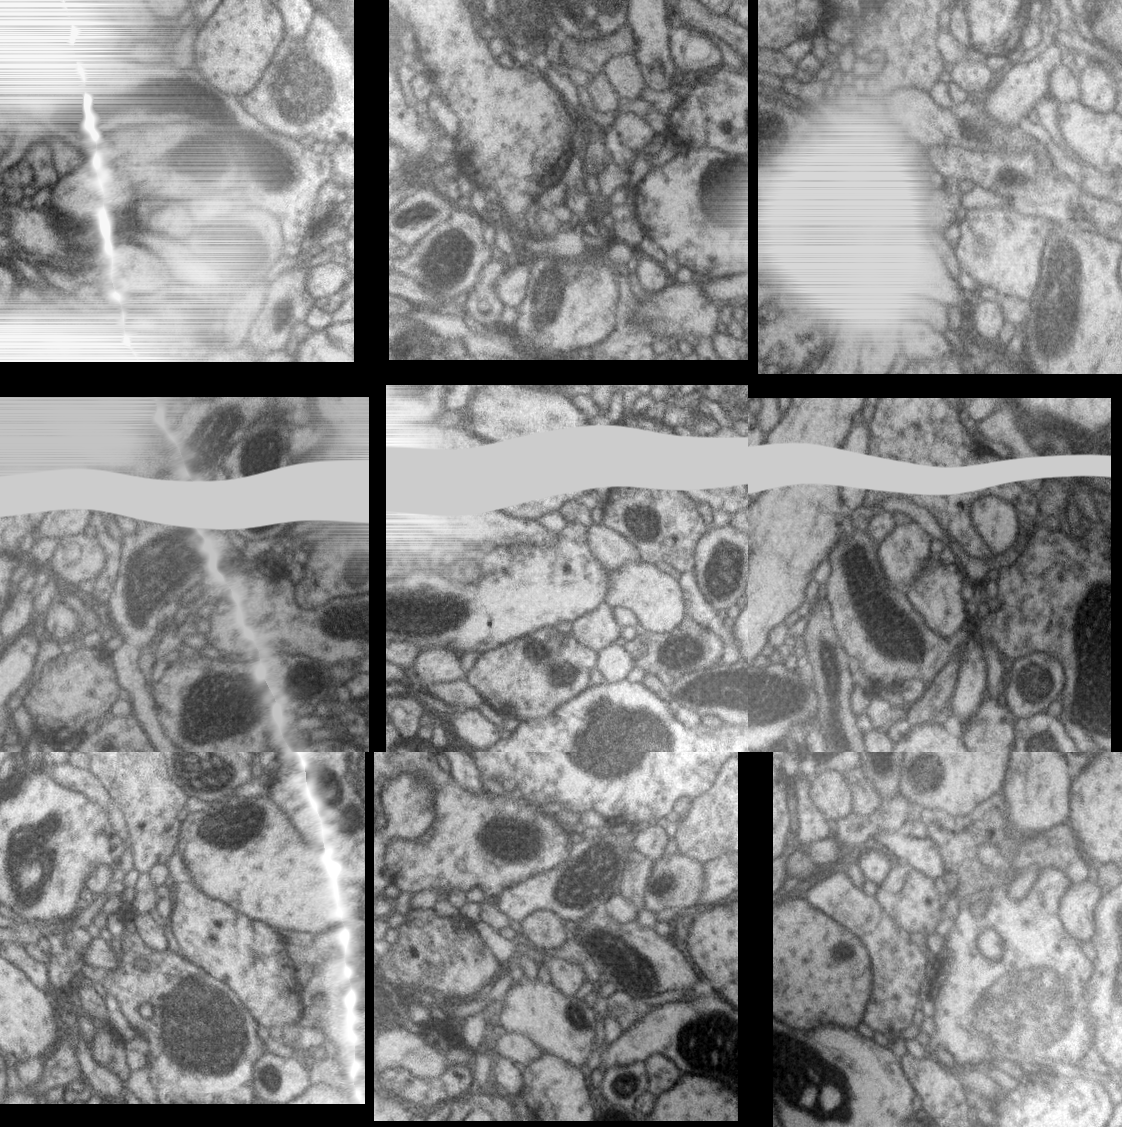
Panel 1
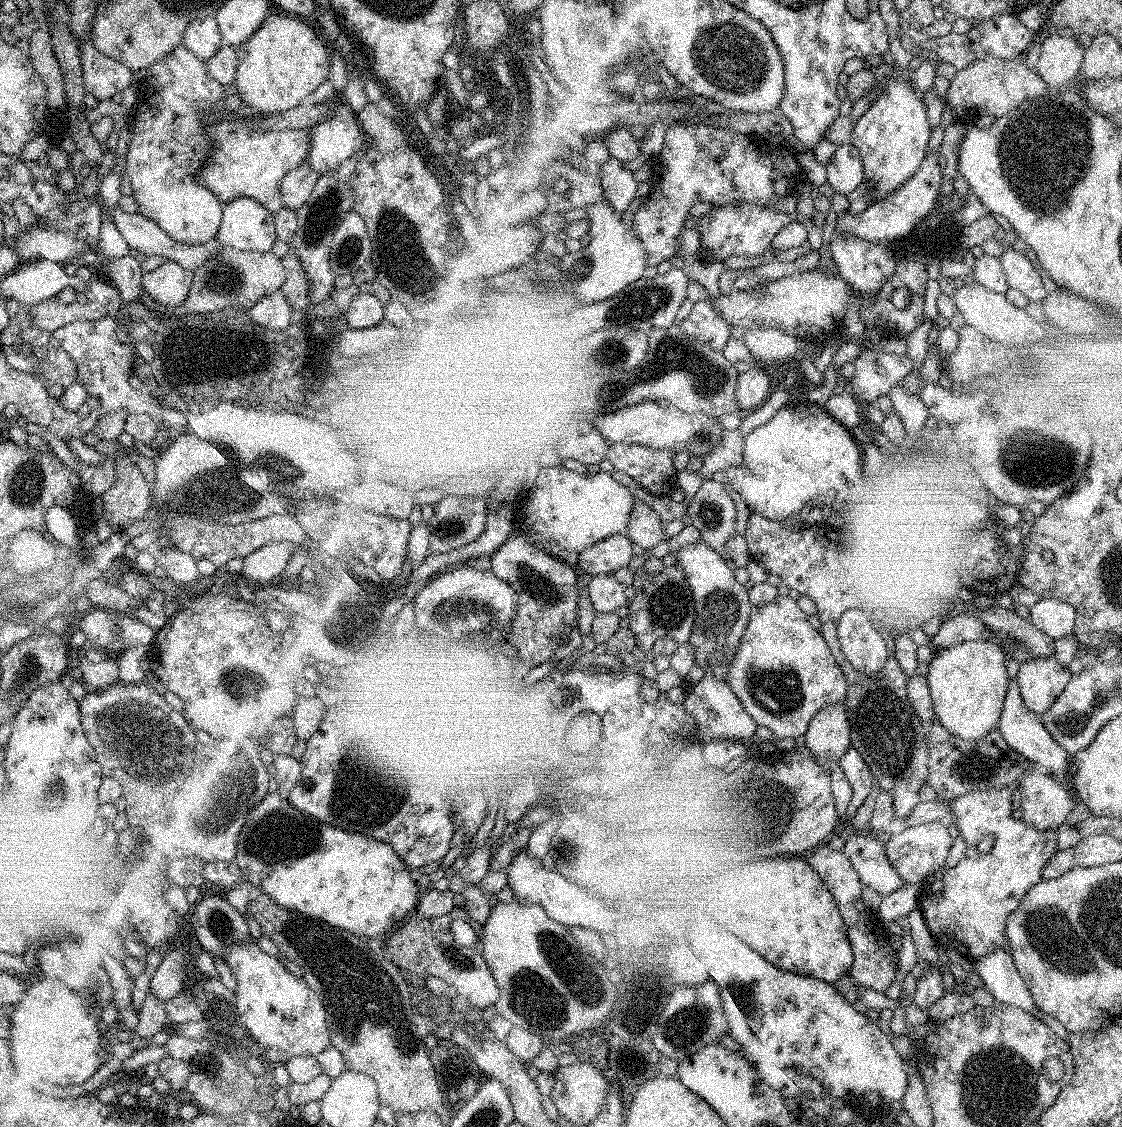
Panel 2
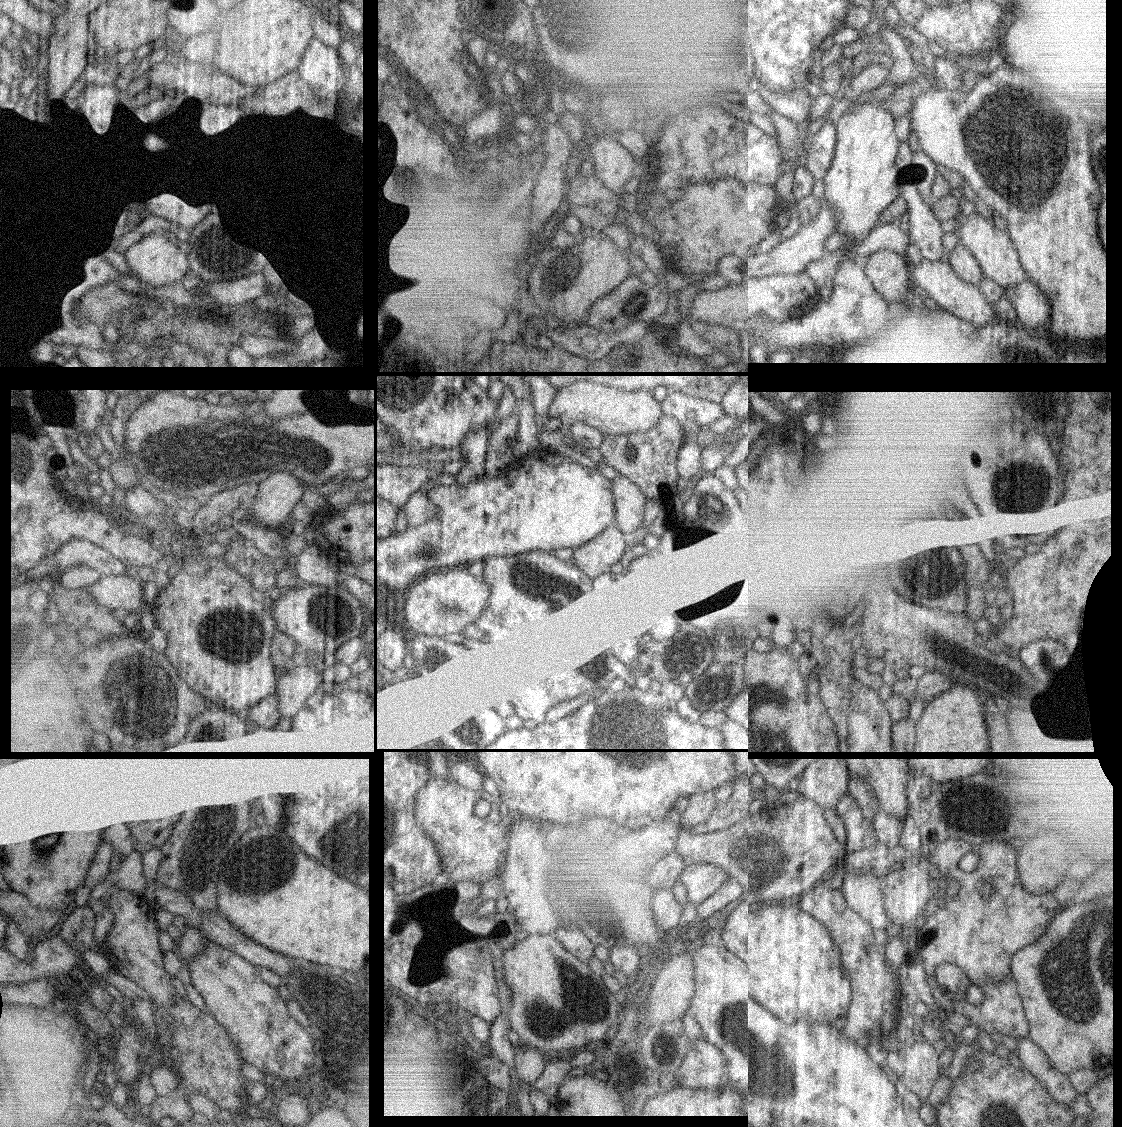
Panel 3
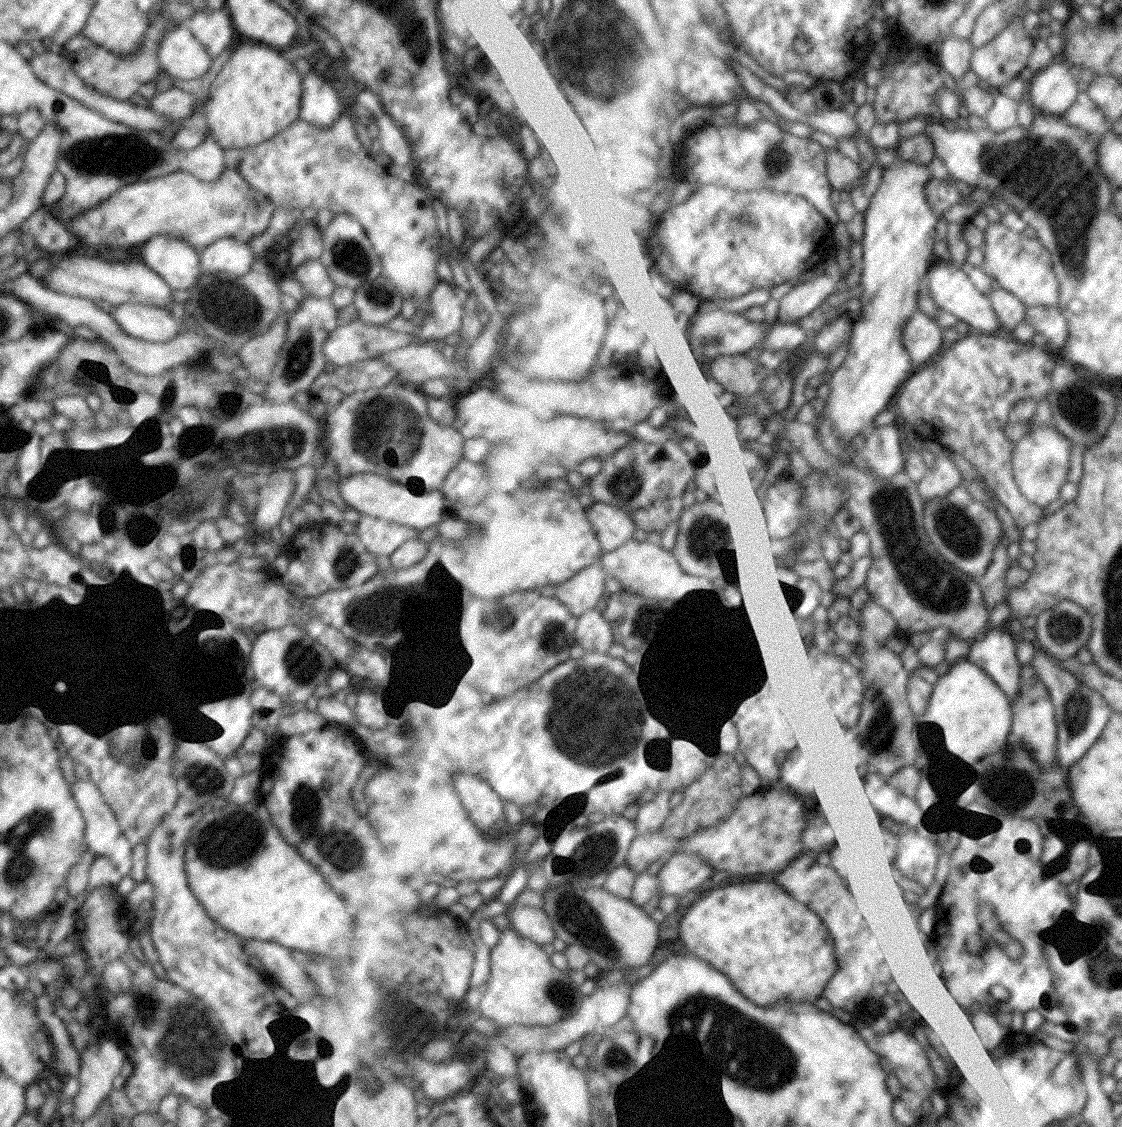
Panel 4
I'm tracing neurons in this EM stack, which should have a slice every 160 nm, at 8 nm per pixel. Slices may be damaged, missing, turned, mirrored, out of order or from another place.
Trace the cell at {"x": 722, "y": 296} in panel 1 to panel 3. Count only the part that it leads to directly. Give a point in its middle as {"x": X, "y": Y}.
{"x": 792, "y": 255}

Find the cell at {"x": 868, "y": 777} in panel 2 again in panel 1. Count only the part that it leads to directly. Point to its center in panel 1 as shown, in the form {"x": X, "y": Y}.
{"x": 922, "y": 855}

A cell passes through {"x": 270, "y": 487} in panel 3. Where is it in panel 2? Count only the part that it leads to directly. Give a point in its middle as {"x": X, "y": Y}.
{"x": 264, "y": 566}

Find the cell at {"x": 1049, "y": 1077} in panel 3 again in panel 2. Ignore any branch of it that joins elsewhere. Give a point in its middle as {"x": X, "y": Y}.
{"x": 998, "y": 972}

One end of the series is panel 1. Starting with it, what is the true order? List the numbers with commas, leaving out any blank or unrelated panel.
1, 4, 3, 2

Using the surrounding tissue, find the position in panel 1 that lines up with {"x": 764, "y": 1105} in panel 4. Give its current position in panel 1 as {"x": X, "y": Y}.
{"x": 810, "y": 1126}

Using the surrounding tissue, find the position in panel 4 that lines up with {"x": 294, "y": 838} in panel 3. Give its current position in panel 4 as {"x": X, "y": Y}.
{"x": 271, "y": 819}

